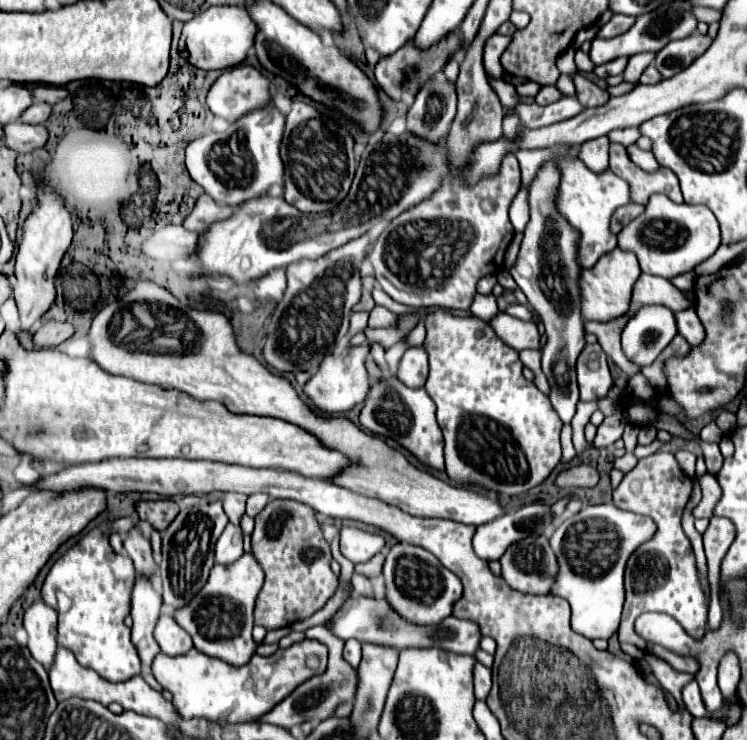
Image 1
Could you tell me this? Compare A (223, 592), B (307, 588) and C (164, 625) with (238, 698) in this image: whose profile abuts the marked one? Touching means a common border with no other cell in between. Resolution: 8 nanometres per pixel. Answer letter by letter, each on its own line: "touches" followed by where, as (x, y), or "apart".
A: touches (223, 660)
B: apart
C: touches (177, 654)

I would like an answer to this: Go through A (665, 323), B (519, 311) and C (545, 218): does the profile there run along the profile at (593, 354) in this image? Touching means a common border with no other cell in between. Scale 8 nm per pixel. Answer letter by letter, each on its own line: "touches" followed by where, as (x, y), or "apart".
A: apart
B: apart
C: touches (575, 372)

